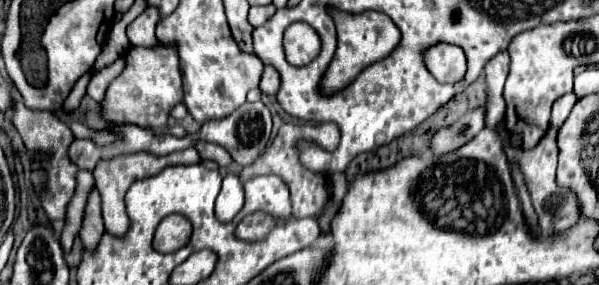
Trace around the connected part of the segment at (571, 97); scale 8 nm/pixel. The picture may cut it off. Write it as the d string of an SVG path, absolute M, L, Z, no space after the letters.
M567 93L563 97L559 97L553 105L553 113L551 113L551 127L553 129L559 129L561 123L569 117L573 105L577 103L577 95L575 93Z

